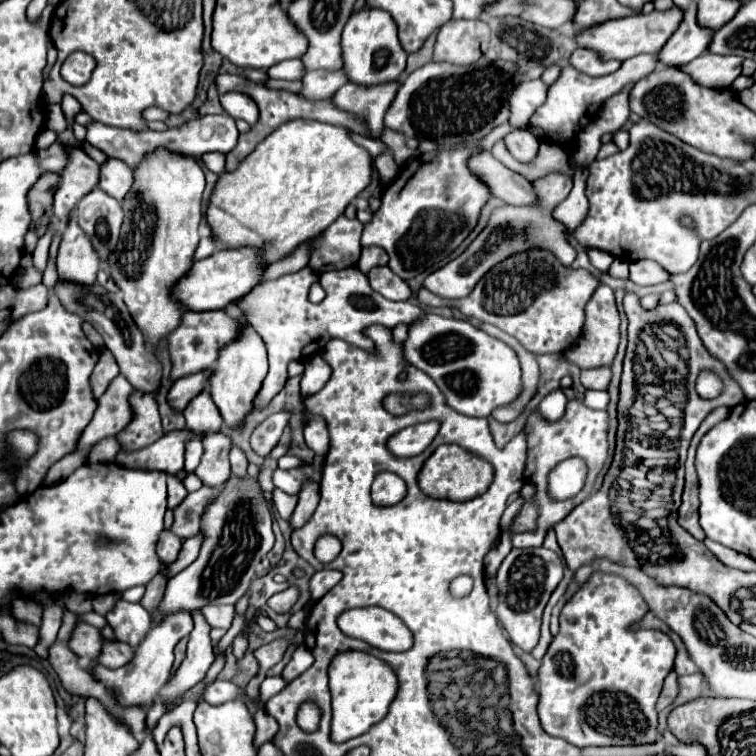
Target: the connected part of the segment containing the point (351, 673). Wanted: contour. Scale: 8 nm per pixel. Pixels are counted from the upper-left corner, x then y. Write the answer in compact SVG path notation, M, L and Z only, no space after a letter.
M343 651L331 659L328 667L331 692L332 722L331 741L345 743L361 733L367 733L371 725L379 723L397 695L399 681L389 663L363 651Z

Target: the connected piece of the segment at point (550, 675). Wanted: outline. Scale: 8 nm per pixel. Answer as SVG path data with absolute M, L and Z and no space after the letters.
M595 571L565 603L559 615L559 635L549 645L539 669L539 719L541 727L569 741L575 747L609 745L647 745L659 739L657 733L657 697L663 679L673 669L675 645L669 635L655 629L631 629L649 611L641 593L627 579L615 573Z

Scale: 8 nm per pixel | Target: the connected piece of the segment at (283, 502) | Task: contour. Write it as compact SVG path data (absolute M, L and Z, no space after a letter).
M275 489L275 491L273 491L273 501L275 501L275 507L277 507L281 519L289 521L291 513L293 513L295 507L297 507L297 497L295 497L295 495L287 495L287 493Z

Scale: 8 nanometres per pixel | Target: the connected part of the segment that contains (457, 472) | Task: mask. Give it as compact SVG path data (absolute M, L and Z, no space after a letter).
M441 445L437 451L425 461L419 473L419 487L423 493L449 501L465 501L481 495L493 481L493 467L475 453L459 447L459 445Z

